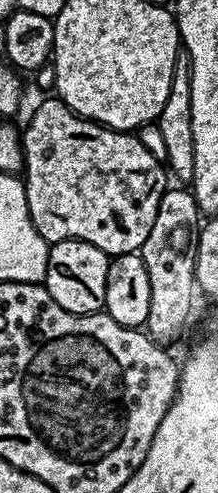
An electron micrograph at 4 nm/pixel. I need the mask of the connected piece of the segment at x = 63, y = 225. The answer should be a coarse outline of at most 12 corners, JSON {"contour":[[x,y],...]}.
{"contour":[[59,96],[22,129],[49,243],[137,252],[170,185],[139,136]]}

